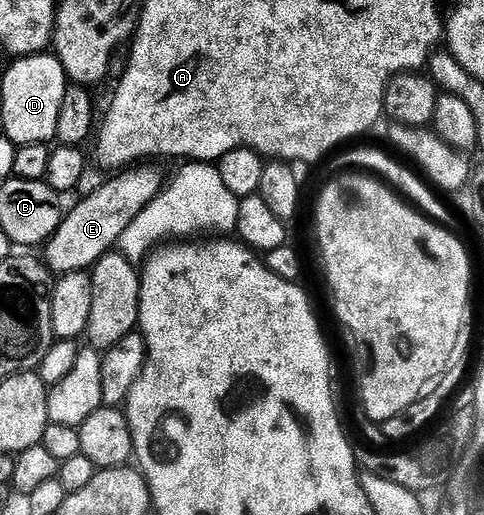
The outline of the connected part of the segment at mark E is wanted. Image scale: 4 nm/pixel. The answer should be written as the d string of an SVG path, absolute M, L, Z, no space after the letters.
M143 163L138 167L120 172L112 181L107 181L96 193L88 195L84 201L66 210L59 230L46 242L45 264L52 274L81 273L90 270L107 253L118 246L121 231L153 203L153 199L165 188L165 178L155 163Z

